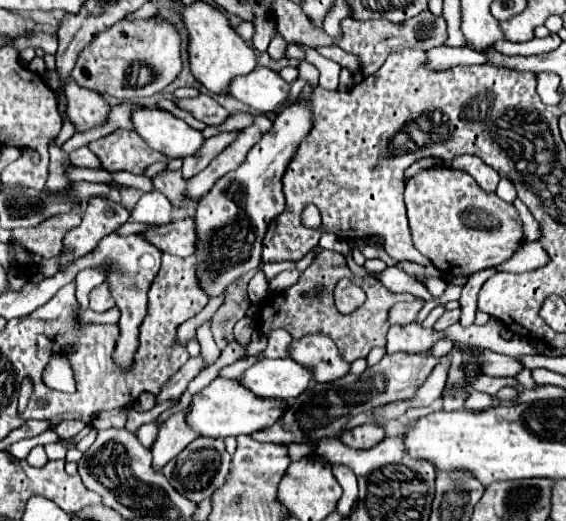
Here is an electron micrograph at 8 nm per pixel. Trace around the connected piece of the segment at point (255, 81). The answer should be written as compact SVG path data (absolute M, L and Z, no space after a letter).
M256 66L248 76L238 76L228 86L228 94L232 98L258 112L276 110L276 106L288 98L288 92L290 84L264 66Z

